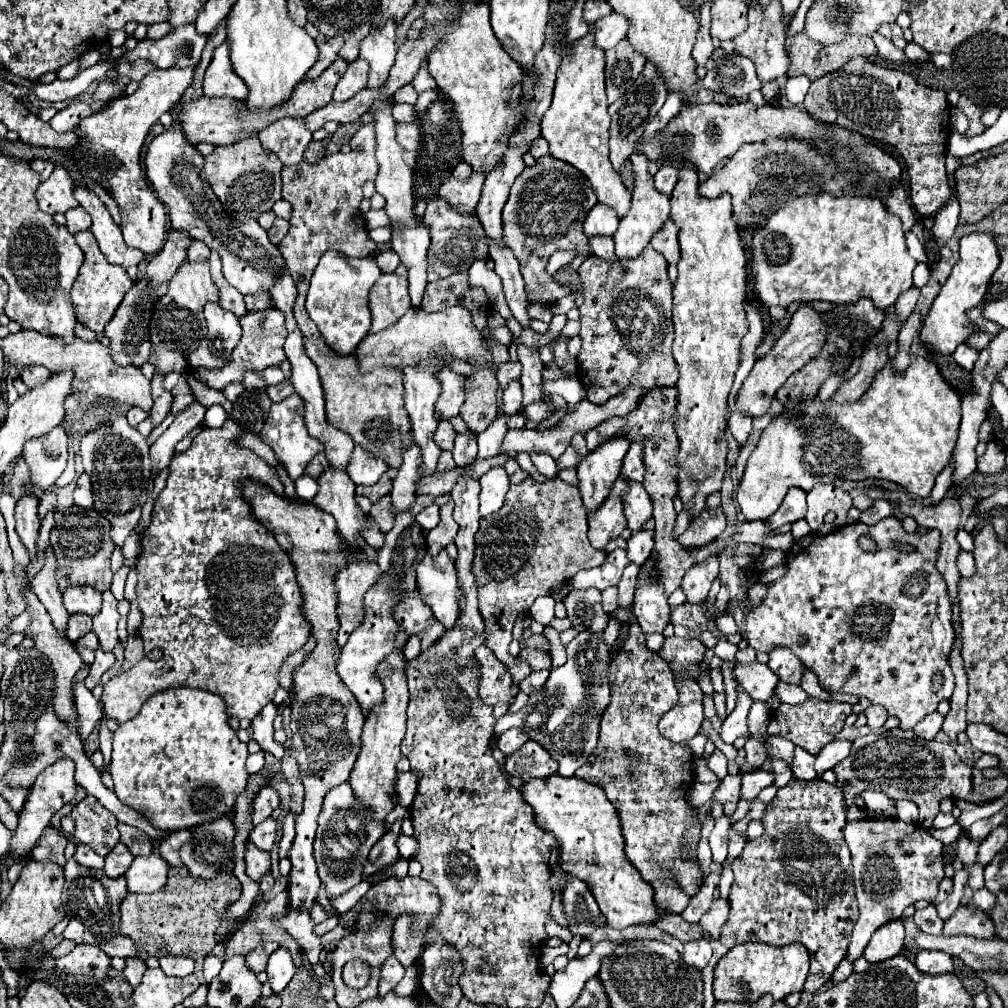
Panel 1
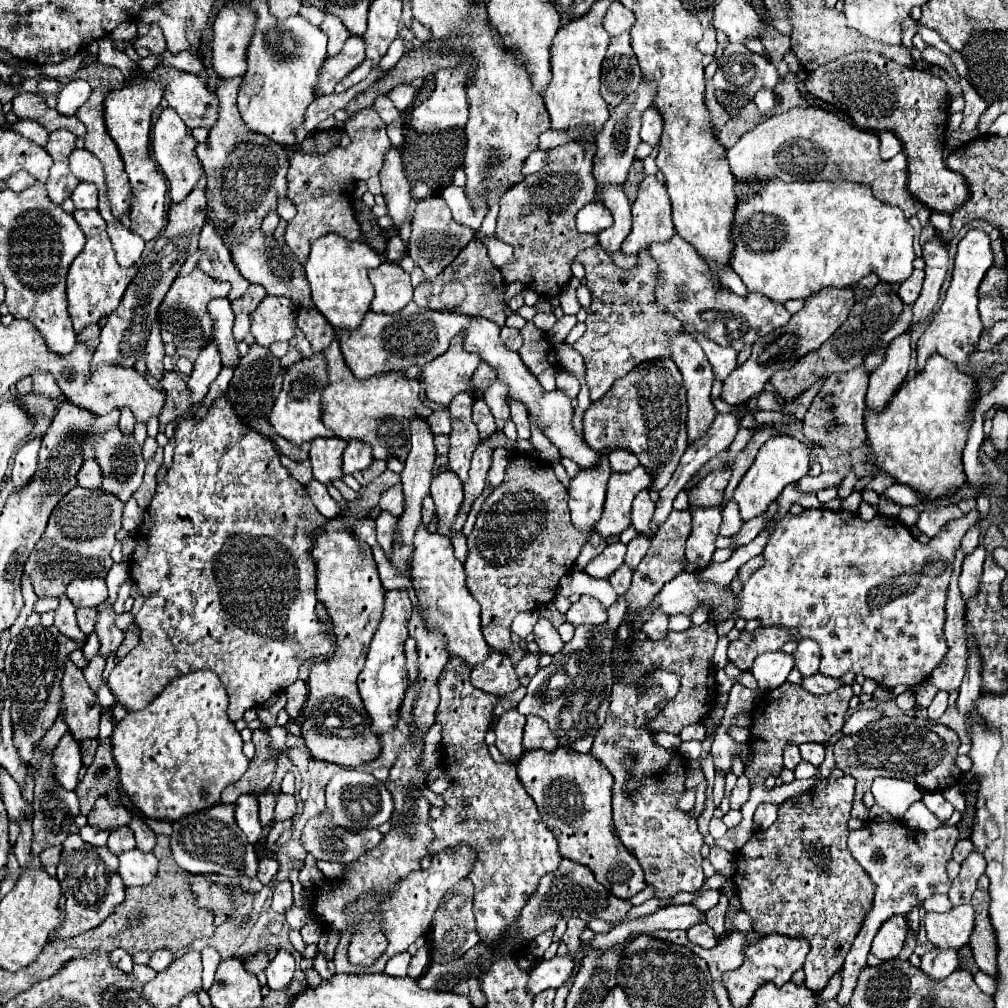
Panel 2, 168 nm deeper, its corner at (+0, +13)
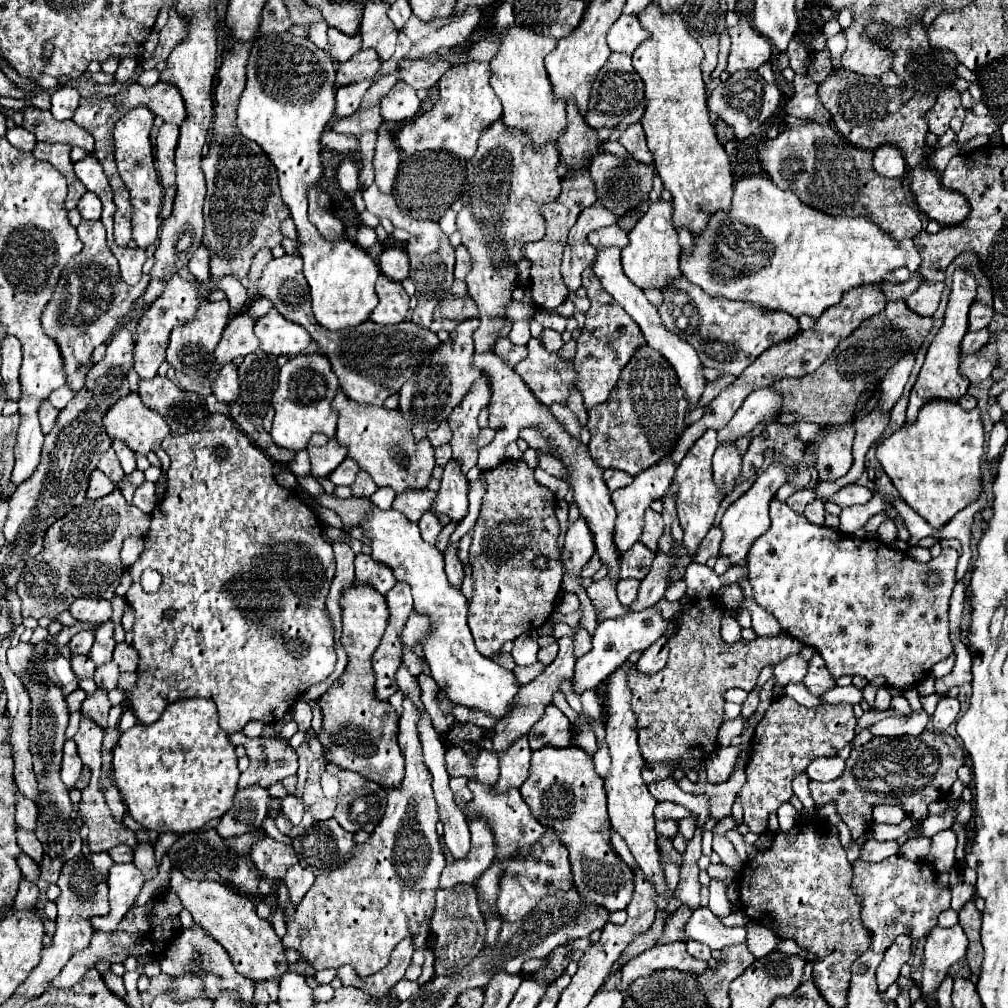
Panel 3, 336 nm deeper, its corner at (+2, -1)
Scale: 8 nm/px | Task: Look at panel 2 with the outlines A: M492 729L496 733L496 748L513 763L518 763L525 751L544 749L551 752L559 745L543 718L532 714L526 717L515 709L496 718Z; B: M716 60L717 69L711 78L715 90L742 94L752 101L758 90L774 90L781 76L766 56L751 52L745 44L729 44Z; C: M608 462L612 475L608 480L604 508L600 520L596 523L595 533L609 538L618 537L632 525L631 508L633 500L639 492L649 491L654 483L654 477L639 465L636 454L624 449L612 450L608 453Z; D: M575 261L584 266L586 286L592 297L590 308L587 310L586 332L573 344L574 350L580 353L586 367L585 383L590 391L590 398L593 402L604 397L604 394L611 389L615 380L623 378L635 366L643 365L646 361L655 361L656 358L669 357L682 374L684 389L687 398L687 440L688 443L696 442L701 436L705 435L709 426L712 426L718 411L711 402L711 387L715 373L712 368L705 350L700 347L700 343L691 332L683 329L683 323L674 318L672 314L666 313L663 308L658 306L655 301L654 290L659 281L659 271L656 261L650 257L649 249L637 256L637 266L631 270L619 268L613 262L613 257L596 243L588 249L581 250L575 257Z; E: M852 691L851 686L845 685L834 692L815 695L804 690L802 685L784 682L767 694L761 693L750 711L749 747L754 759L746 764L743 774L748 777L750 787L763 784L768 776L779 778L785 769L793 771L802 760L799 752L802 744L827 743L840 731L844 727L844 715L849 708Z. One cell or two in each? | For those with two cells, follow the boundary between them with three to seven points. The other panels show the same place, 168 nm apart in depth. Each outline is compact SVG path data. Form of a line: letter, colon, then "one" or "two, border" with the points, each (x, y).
A: two, border (527, 717), (522, 730), (522, 744), (525, 750)
B: one
C: two, border (639, 465), (636, 465), (630, 471), (612, 473)
D: two, border (683, 330), (677, 332), (670, 339), (669, 356)
E: two, border (799, 746), (790, 743), (783, 750), (782, 763), (785, 768)

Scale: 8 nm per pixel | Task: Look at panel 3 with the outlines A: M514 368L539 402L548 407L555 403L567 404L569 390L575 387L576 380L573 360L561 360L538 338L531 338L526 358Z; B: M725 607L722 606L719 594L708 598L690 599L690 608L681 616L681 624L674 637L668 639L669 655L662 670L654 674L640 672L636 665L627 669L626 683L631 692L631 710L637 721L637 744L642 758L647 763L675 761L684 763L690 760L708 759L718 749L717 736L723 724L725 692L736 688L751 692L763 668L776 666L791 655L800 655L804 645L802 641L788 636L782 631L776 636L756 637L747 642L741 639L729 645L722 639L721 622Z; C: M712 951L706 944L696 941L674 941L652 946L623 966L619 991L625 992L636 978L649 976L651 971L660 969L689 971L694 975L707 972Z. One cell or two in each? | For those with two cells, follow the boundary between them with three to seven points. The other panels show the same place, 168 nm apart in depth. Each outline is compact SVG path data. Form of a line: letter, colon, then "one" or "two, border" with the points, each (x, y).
A: one
B: one
C: two, border (685, 942), (686, 949), (694, 957), (708, 961)

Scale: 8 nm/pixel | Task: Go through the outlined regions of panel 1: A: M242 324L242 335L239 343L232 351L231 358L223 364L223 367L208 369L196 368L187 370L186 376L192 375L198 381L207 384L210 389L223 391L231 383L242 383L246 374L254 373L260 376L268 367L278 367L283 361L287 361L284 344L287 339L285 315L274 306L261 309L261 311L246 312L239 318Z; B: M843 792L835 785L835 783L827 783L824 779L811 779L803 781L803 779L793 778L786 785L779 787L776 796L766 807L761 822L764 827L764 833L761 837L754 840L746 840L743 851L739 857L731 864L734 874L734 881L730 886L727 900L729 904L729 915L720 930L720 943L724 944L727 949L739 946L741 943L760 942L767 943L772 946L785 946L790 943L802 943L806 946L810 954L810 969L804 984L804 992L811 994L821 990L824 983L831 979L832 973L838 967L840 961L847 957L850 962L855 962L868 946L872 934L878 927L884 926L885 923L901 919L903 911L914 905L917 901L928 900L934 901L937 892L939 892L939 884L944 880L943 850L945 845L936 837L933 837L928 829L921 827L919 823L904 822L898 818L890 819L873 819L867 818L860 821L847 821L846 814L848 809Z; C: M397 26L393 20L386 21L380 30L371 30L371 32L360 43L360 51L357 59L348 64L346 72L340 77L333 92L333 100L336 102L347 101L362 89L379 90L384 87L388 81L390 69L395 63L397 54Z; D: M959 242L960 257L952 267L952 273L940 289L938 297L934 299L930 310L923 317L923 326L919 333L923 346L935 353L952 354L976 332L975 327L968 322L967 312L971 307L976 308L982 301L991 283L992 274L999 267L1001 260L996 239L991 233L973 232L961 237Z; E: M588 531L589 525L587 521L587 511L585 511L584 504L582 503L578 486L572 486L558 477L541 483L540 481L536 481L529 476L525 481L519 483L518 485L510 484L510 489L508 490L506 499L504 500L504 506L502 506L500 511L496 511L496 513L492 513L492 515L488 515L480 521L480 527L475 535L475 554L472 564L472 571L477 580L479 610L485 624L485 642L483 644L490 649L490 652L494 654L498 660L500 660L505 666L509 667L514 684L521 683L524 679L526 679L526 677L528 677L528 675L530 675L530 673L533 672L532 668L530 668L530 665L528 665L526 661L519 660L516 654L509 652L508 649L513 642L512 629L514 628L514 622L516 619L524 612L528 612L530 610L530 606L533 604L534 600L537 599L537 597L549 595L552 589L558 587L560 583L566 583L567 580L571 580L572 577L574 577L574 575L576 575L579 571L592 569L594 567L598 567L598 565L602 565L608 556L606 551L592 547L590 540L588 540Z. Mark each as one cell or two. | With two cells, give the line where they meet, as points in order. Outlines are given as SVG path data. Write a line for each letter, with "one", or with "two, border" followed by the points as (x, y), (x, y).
A: one
B: two, border (847, 821), (843, 826), (843, 837), (850, 853), (858, 915), (851, 929), (846, 956)
C: two, border (359, 56), (368, 64), (365, 87)
D: one
E: one

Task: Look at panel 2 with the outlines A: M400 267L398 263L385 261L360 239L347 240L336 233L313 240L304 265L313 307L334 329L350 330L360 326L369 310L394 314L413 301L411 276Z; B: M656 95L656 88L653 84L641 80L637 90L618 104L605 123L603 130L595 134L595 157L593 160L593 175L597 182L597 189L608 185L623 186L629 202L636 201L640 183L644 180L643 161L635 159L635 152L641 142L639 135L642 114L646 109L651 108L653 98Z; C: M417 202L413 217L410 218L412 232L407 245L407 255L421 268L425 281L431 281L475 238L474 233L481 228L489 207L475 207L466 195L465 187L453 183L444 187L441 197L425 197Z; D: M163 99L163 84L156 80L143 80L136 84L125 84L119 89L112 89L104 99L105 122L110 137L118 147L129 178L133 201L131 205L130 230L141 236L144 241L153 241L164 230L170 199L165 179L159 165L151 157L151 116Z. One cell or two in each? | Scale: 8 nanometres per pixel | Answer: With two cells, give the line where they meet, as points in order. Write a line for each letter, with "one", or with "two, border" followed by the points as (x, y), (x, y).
A: two, border (383, 259), (367, 274), (374, 288), (374, 296), (370, 303), (371, 309)
B: two, border (635, 159), (627, 171), (623, 185)
C: two, border (441, 196), (450, 210), (451, 217), (456, 222), (467, 225), (475, 230)
D: one

